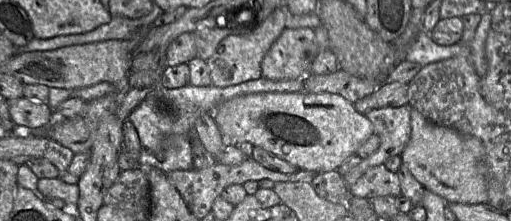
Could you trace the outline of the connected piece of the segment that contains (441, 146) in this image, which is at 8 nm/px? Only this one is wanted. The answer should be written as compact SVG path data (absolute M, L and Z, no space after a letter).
M413 108L410 123L411 138L400 157L424 189L441 196L448 203L487 203L487 182L481 164L485 153L483 143L476 137L436 125Z

